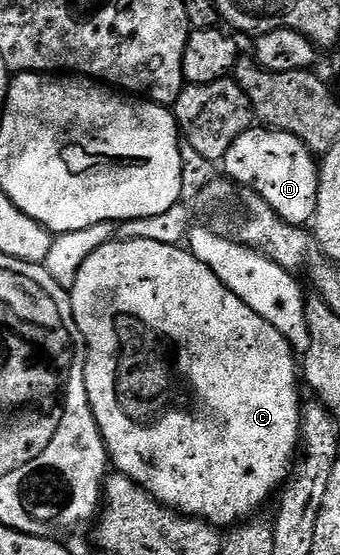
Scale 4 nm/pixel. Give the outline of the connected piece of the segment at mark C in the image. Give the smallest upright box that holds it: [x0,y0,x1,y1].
[68,238,304,527]

